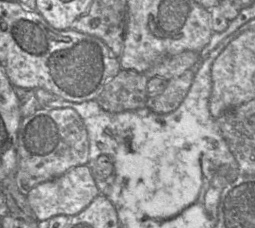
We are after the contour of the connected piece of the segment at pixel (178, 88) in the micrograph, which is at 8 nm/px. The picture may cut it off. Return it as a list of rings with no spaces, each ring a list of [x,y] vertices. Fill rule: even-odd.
[[[201,60],[183,75],[168,80],[164,91],[158,95],[148,96],[146,107],[157,114],[167,114],[176,110],[185,99],[200,64]]]

